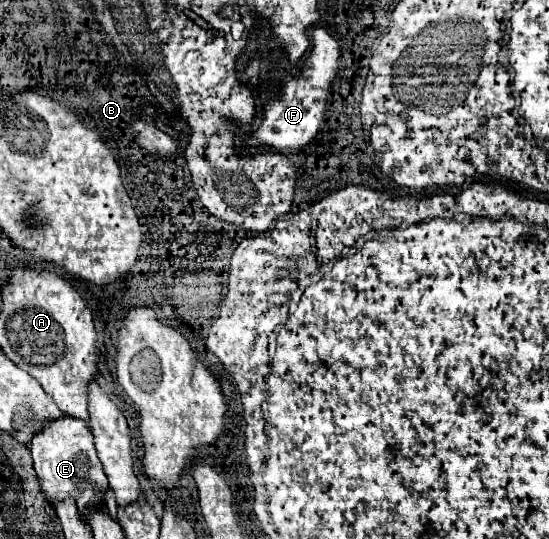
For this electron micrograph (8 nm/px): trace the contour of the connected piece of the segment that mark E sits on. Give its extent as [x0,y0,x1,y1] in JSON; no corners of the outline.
[30,415,108,513]

